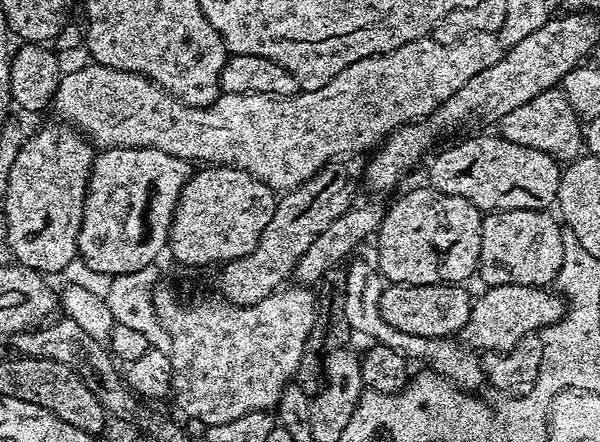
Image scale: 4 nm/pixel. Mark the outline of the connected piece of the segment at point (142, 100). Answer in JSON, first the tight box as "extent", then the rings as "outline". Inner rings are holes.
{"extent":[50,32,505,194],"outline":[[[475,32],[453,44],[425,38],[406,42],[406,46],[398,46],[392,52],[362,58],[354,62],[354,66],[346,66],[342,74],[334,74],[334,78],[330,78],[330,82],[326,82],[326,86],[318,90],[300,90],[295,96],[226,92],[204,108],[195,108],[175,100],[166,89],[158,87],[147,76],[88,62],[85,68],[76,68],[73,72],[65,71],[61,75],[50,108],[60,115],[57,117],[69,128],[83,134],[93,149],[162,150],[162,154],[170,154],[189,162],[201,160],[199,163],[204,166],[237,168],[258,178],[258,182],[262,182],[273,192],[283,194],[306,182],[328,164],[344,158],[347,152],[367,153],[403,124],[414,124],[417,120],[424,119],[435,108],[442,106],[442,102],[446,102],[446,98],[450,98],[454,90],[466,86],[466,82],[470,82],[474,74],[494,66],[494,62],[498,62],[505,51],[499,35],[494,32]]]}

